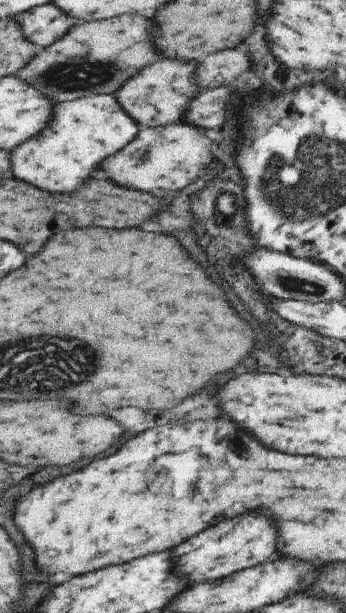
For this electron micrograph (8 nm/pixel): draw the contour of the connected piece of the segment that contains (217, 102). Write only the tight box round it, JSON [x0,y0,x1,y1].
[183,87,231,128]

